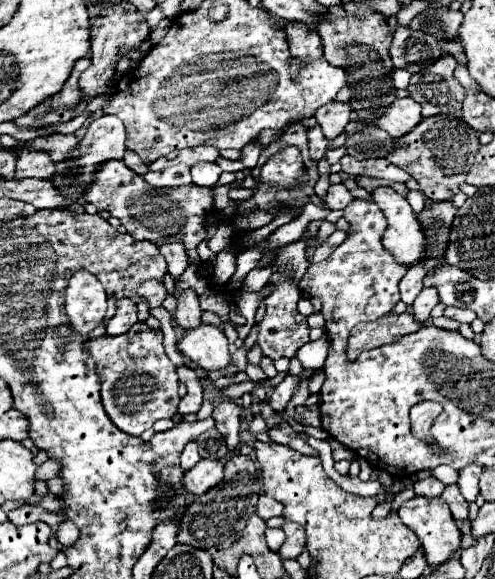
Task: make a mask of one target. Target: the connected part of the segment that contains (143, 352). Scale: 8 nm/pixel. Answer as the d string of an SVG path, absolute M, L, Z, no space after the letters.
M137 322L127 334L105 334L89 340L87 350L97 364L105 412L119 430L131 436L141 436L157 420L175 416L179 404L177 372L163 350L163 334Z

